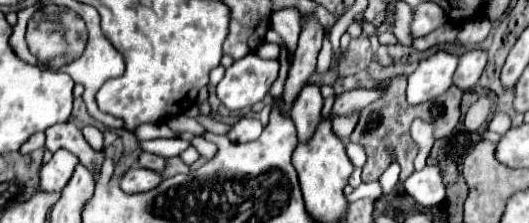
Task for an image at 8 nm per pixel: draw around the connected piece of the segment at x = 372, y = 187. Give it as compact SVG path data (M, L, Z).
M374 180L374 182L362 182L350 196L348 196L348 200L350 202L354 202L354 200L360 200L360 198L372 198L372 200L378 200L378 198L382 198L382 186L380 186L380 182L378 180Z

